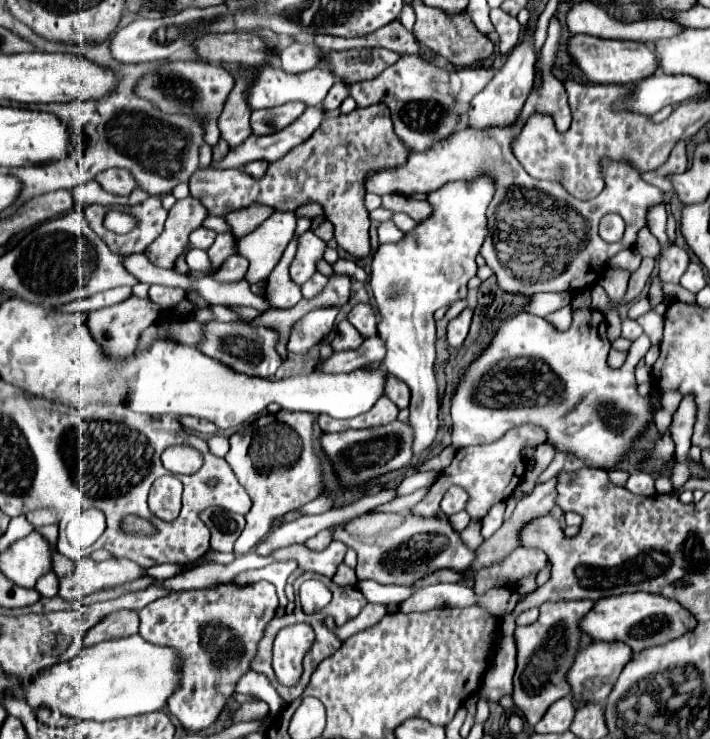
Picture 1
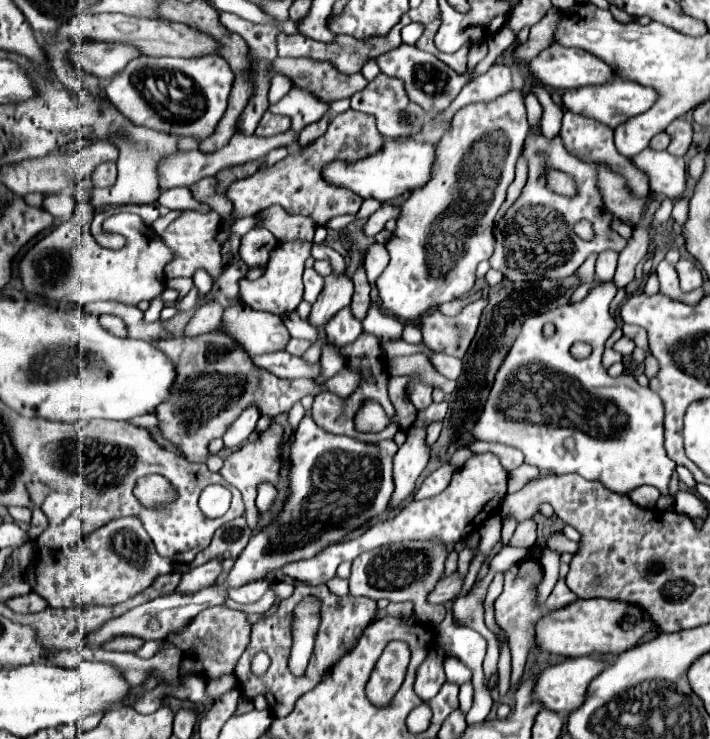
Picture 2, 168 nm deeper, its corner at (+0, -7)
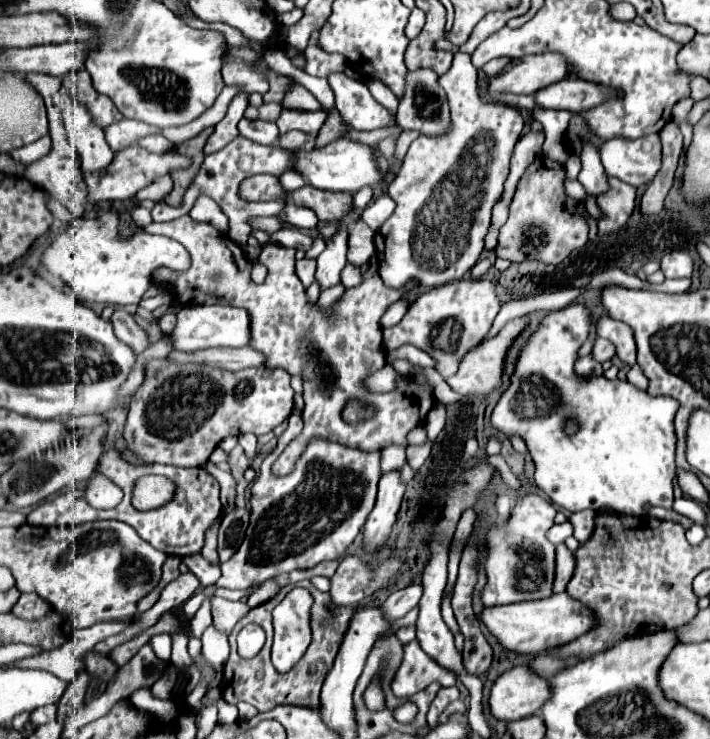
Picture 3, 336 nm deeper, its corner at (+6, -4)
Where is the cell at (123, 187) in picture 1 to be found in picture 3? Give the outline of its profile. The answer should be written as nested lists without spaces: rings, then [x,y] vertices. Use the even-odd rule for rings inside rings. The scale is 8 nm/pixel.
[[[66,97],[64,105],[64,123],[70,135],[70,141],[76,145],[82,161],[82,171],[98,171],[106,167],[114,153],[104,139],[104,131],[90,125],[88,113],[80,105],[74,105],[70,97]]]

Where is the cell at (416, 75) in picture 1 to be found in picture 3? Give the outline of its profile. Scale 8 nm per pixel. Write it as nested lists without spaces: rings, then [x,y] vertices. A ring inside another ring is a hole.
[[[330,73],[328,83],[336,97],[334,107],[350,127],[360,131],[394,127],[394,117],[370,95],[364,81],[350,79],[344,73]]]

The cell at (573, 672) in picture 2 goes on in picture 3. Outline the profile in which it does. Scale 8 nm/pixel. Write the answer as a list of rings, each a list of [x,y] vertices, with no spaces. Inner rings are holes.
[[[522,665],[502,673],[494,681],[488,705],[492,717],[508,723],[534,715],[546,697],[550,697],[550,685],[546,685],[546,679],[534,677],[534,673]]]

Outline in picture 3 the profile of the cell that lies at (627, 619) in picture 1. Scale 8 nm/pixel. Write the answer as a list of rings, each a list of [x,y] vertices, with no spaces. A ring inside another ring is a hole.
[[[556,593],[554,597],[538,601],[482,607],[478,617],[502,647],[518,653],[542,653],[554,645],[564,645],[566,641],[580,637],[582,633],[586,633],[586,629],[590,629],[590,625],[594,625],[590,611],[582,609],[582,605],[578,605],[566,593]]]

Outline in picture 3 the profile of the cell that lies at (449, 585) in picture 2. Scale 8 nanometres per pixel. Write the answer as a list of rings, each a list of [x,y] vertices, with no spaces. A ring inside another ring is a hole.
[[[410,585],[410,587],[404,587],[404,589],[394,591],[394,593],[380,605],[380,609],[382,609],[386,621],[394,621],[394,619],[404,617],[410,609],[414,609],[414,607],[418,605],[420,595],[422,595],[422,587],[420,587],[420,585]]]

